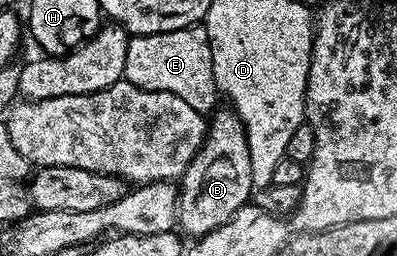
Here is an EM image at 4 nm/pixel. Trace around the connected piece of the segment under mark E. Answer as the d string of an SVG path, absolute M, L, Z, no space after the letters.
M201 23L188 25L179 31L130 36L124 80L147 91L167 91L171 95L179 95L179 99L191 103L191 107L202 115L212 114L219 105L211 47Z

